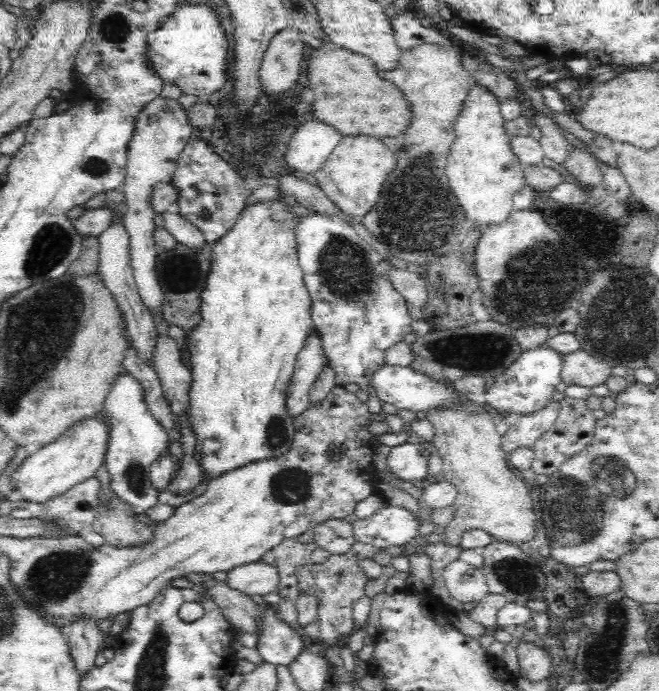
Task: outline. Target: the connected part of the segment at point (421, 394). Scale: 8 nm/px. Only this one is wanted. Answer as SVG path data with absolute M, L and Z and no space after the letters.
M384 363L379 366L370 376L372 392L381 403L392 404L397 410L410 410L410 412L424 411L428 407L439 405L440 403L449 403L451 396L445 392L441 386L428 379L422 373L416 372L413 368L403 367L402 365L389 365Z

